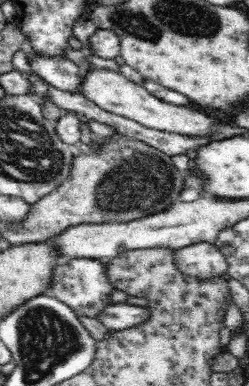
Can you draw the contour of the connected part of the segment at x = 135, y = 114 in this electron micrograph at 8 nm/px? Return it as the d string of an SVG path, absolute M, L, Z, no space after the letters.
M90 68L83 72L82 95L102 110L123 116L156 130L182 134L185 137L210 137L218 132L216 120L200 110L190 110L164 102L150 94L141 84L128 80L122 73L108 68Z

